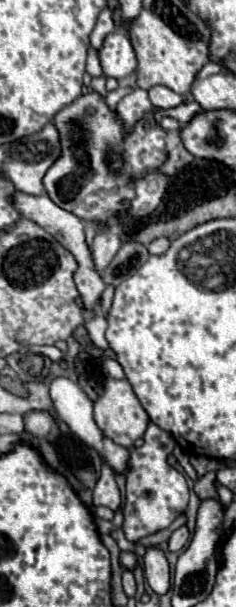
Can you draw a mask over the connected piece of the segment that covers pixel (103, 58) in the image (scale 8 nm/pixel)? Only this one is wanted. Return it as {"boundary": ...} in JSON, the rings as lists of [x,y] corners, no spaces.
{"boundary":[[[114,31],[106,35],[98,51],[98,57],[106,77],[122,79],[136,71],[136,53],[124,31]]]}

